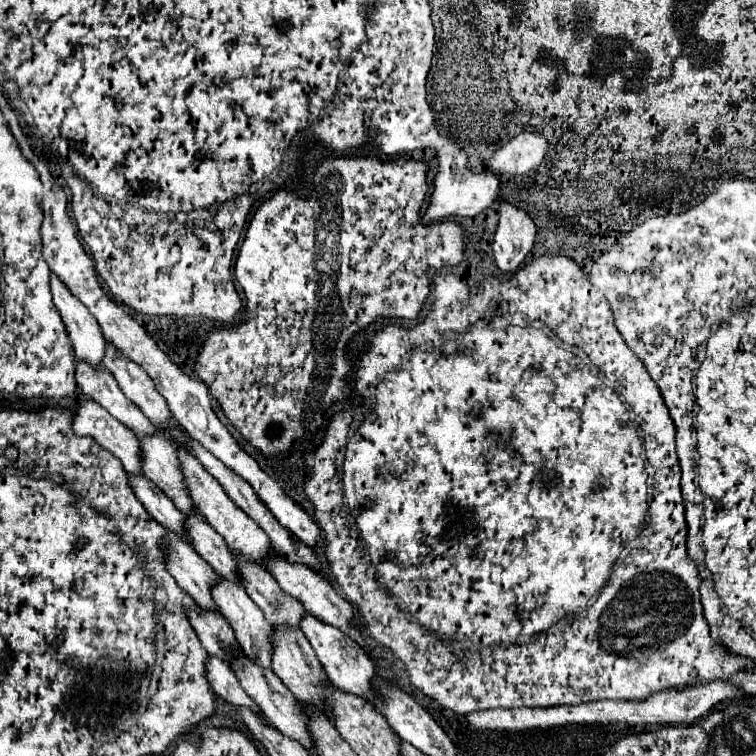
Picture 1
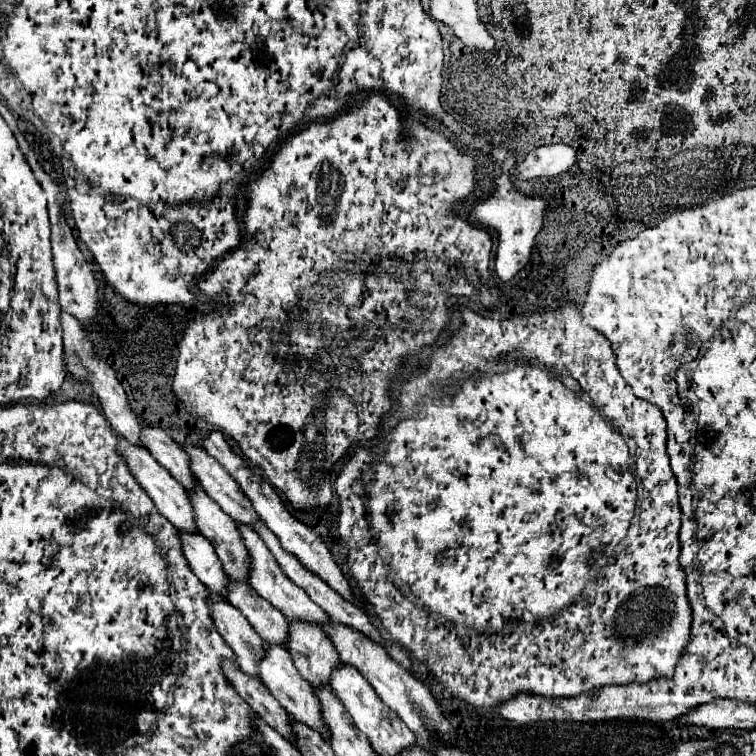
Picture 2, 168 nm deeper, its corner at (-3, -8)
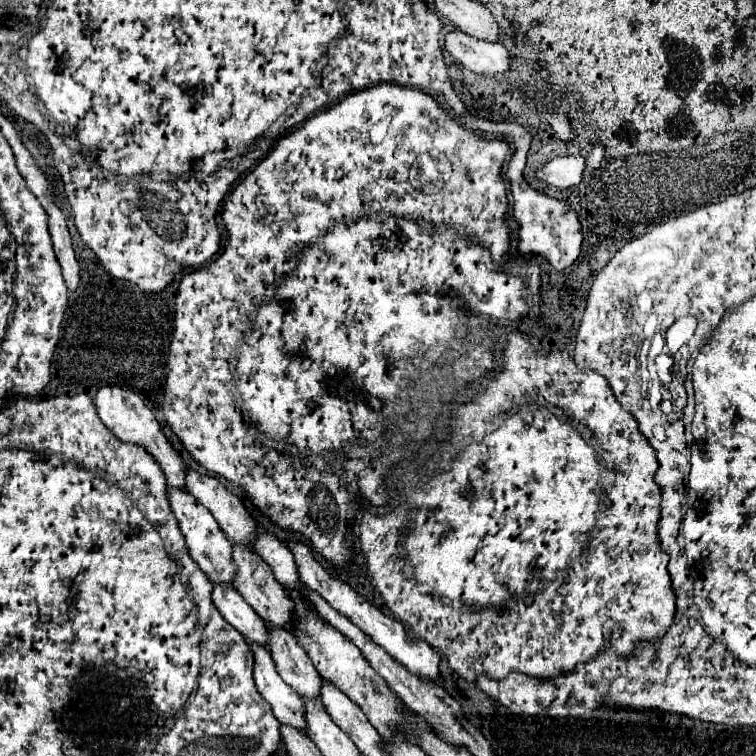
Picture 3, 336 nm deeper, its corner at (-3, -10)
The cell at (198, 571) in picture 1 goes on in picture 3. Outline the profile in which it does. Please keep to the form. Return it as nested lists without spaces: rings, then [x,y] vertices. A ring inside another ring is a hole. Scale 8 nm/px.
[[[252,644],[252,650],[256,656],[256,664],[254,664],[256,688],[262,694],[262,698],[272,706],[276,720],[282,726],[292,726],[300,730],[304,736],[308,736],[306,720],[304,720],[304,700],[300,700],[300,696],[296,696],[296,692],[292,692],[292,688],[284,684],[266,648]]]

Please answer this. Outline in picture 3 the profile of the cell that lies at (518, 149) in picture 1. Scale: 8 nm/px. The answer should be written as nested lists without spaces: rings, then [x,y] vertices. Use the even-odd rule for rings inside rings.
[[[560,156],[550,160],[542,170],[538,170],[538,178],[548,182],[554,188],[572,188],[582,182],[584,174],[584,158],[582,156]]]

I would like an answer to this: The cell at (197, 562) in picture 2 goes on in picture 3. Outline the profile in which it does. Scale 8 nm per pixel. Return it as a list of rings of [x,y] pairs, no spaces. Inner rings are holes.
[[[214,584],[214,604],[220,610],[220,614],[252,644],[268,646],[268,628],[260,616],[244,602],[244,598],[234,588],[220,588],[220,584]]]

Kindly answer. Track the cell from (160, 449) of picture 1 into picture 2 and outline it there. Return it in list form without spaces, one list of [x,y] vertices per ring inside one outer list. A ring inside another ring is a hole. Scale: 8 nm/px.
[[[196,484],[192,490],[186,490],[188,492],[188,500],[192,504],[192,514],[194,514],[194,522],[200,530],[200,534],[204,534],[214,550],[216,550],[216,556],[220,558],[222,566],[224,566],[224,572],[234,578],[234,580],[246,580],[246,572],[248,572],[248,550],[244,548],[242,544],[242,538],[238,534],[238,528],[236,528],[236,522],[204,492],[204,488],[200,484]]]

